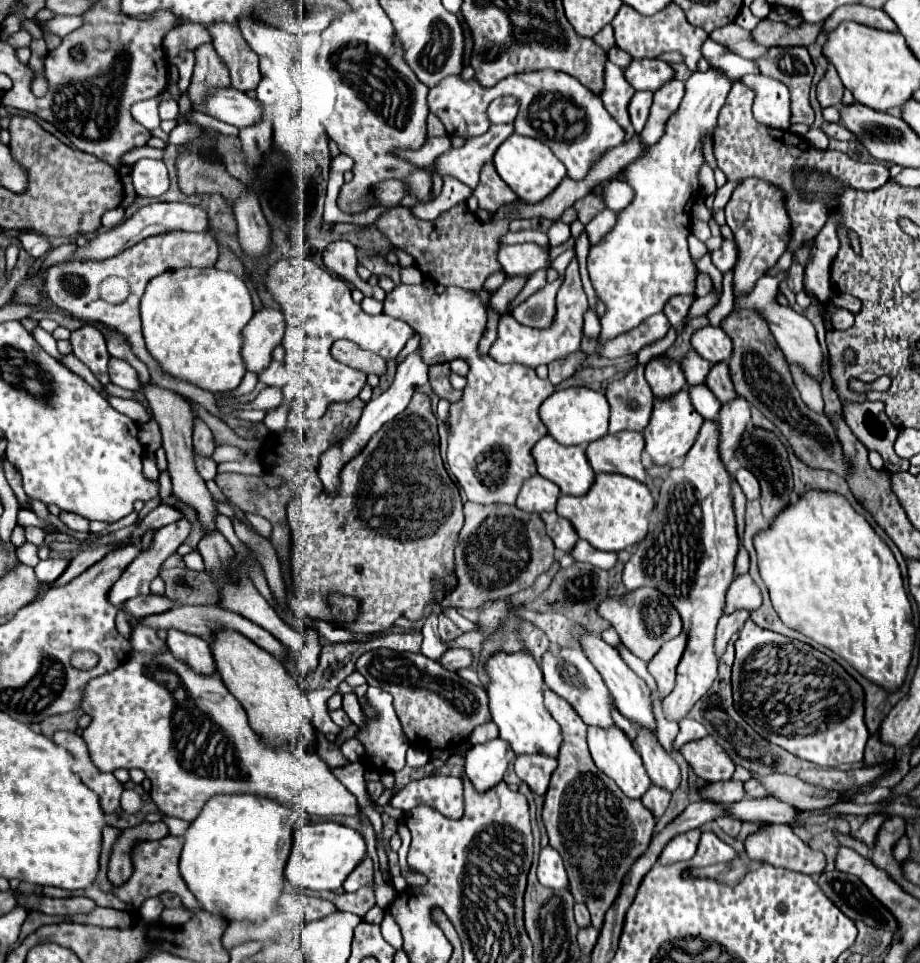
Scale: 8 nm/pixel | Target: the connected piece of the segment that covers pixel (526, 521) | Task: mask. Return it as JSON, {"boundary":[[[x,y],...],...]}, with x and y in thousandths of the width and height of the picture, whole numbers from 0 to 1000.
{"boundary":[[[504,521],[504,548],[500,550],[500,563],[496,567],[493,577],[493,590],[498,598],[496,613],[483,621],[480,631],[493,629],[493,631],[522,631],[528,625],[537,623],[550,623],[552,619],[572,613],[580,606],[580,602],[596,592],[596,588],[602,584],[602,565],[593,555],[593,546],[587,538],[587,534],[576,534],[570,530],[563,530],[561,525],[550,523],[517,523],[517,521]]]}

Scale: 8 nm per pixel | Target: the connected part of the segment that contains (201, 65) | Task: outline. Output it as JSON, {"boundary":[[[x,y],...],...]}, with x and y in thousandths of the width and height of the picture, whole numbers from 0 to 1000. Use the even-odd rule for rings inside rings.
{"boundary":[[[220,46],[215,50],[211,50],[213,56],[213,69],[211,69],[211,77],[209,77],[209,85],[204,91],[207,104],[211,104],[211,100],[220,100],[220,96],[224,96],[224,91],[239,91],[250,87],[250,75],[246,64],[237,58],[235,50],[230,46]]]}

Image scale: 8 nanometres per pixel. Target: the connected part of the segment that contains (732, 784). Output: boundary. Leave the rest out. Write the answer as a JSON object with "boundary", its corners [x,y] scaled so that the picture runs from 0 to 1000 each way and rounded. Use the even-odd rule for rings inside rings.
{"boundary":[[[800,810],[772,812],[759,818],[759,827],[763,831],[774,831],[778,835],[793,835],[809,829],[809,818],[807,818],[807,812],[800,812]]]}

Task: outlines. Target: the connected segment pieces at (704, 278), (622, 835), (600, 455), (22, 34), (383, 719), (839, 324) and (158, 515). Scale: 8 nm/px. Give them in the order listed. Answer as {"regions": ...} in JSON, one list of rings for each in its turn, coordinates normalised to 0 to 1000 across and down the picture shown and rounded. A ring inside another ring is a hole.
{"regions":[[[[759,282],[757,287],[757,307],[767,307],[774,301],[774,289],[765,282]]],[[[591,717],[591,729],[611,756],[611,775],[607,795],[591,825],[589,854],[598,879],[611,885],[624,935],[639,941],[643,962],[652,966],[657,947],[667,937],[667,930],[672,930],[676,910],[707,876],[713,852],[696,831],[676,825],[672,814],[648,798],[637,773],[637,752],[624,735],[600,717]]],[[[696,449],[659,451],[654,457],[639,461],[637,474],[646,490],[663,490],[685,494],[693,501],[702,501],[704,492],[698,482],[700,453]]],[[[20,31],[15,35],[9,35],[4,39],[4,44],[13,46],[13,50],[28,50],[28,48],[33,48],[33,35],[28,31]]],[[[402,712],[400,719],[398,719],[398,727],[400,731],[407,735],[409,744],[407,746],[398,746],[398,752],[393,756],[389,756],[387,760],[387,766],[396,773],[398,777],[398,793],[402,793],[402,798],[407,800],[426,800],[426,802],[433,802],[441,795],[441,779],[446,777],[439,760],[437,760],[437,754],[435,754],[435,748],[430,739],[428,739],[428,733],[426,733],[426,723],[422,719],[417,719],[415,714],[407,714]]],[[[911,320],[911,322],[904,322],[907,326],[904,326],[904,339],[909,341],[909,343],[922,343],[926,336],[928,336],[928,326],[926,324],[922,324],[922,322],[915,322],[915,320]]],[[[174,523],[170,530],[165,530],[165,532],[154,540],[150,552],[143,555],[143,563],[148,563],[163,546],[165,546],[165,548],[176,548],[176,546],[180,546],[180,544],[191,542],[193,538],[198,538],[198,532],[196,532],[193,528],[189,528],[189,525],[185,525],[185,523]]]]}

